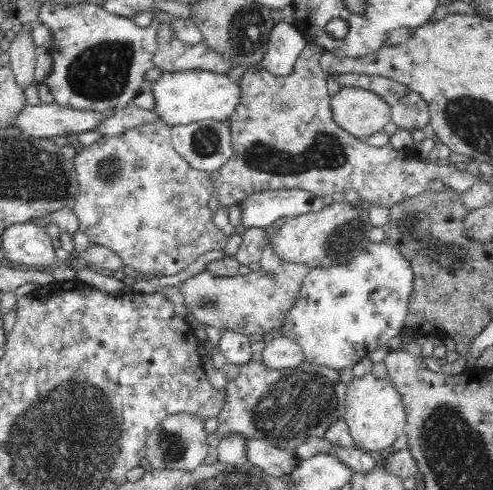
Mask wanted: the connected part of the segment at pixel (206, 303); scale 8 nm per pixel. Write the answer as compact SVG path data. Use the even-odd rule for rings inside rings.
M267 228L269 243L259 261L259 271L242 271L235 276L214 276L208 271L189 277L180 283L189 316L195 317L203 327L216 327L233 330L250 336L279 331L284 327L287 313L299 299L302 283L310 269L305 266L291 265L280 260L270 248L270 239L277 229Z

